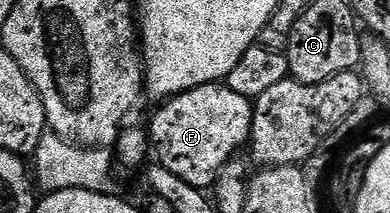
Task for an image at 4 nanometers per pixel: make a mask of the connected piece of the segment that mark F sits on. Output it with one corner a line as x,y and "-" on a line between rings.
228,83
204,84
178,96
170,96
147,124
151,148
157,151
156,163
200,190
212,189
219,170
234,159
241,147
250,143
253,135
254,101
235,94

